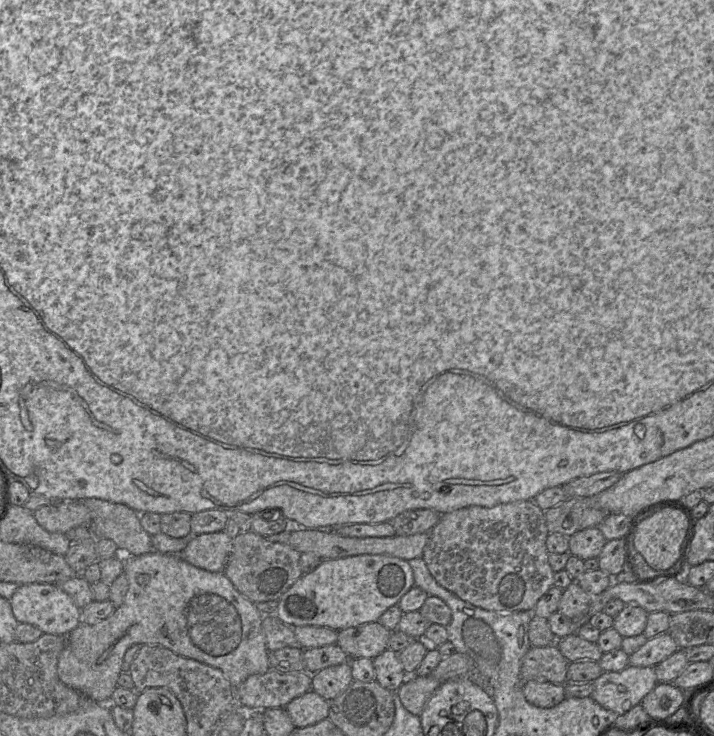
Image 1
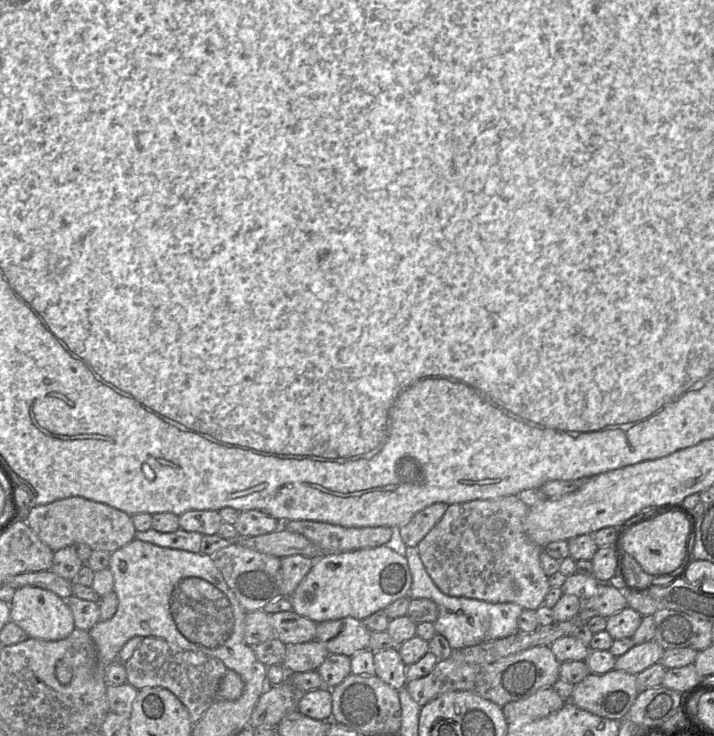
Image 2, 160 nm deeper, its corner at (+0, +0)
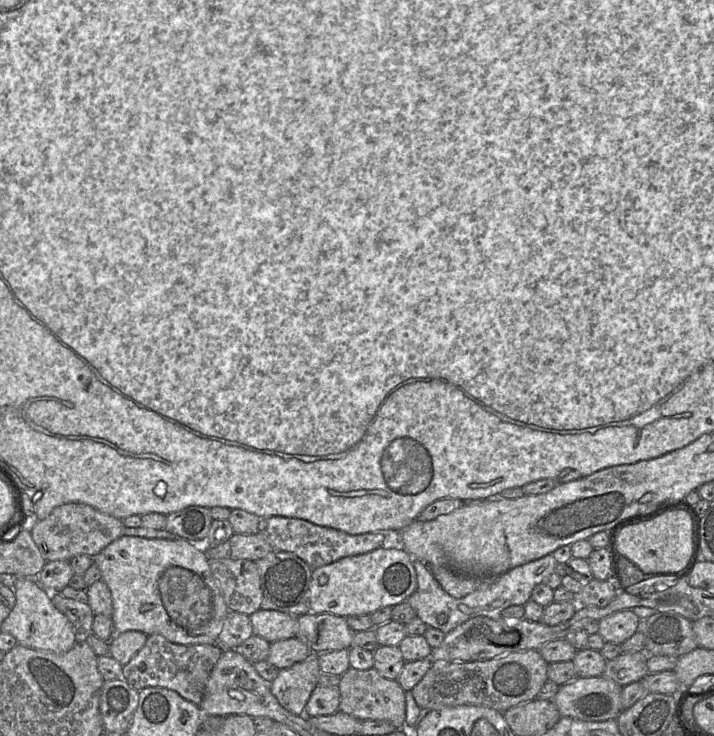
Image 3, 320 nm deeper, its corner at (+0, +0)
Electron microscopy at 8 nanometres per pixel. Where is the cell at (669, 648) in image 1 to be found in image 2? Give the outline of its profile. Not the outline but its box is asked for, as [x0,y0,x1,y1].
[615,640,665,675]

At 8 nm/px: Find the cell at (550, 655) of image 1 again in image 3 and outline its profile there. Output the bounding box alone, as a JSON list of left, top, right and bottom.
[411,650,548,713]

